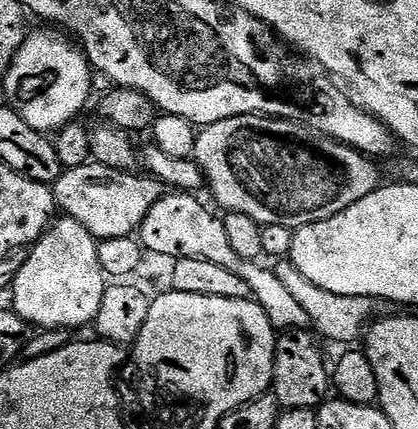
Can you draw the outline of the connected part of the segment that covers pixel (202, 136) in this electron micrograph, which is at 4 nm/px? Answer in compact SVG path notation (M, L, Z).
M263 113L238 115L234 119L222 119L213 125L203 126L196 134L194 160L200 165L200 169L204 173L207 188L209 190L212 188L212 193L216 196L217 203L224 208L224 211L250 215L250 219L254 219L262 227L265 225L281 225L282 227L290 227L295 231L303 225L325 221L342 211L346 211L346 207L354 207L354 203L358 203L358 199L366 199L366 195L370 195L375 189L381 188L382 185L380 173L376 170L377 162L365 155L365 153L361 153L359 149L351 149L348 145L343 145L342 142L336 141L323 133L317 133L315 129L301 122L287 117L265 117Z

